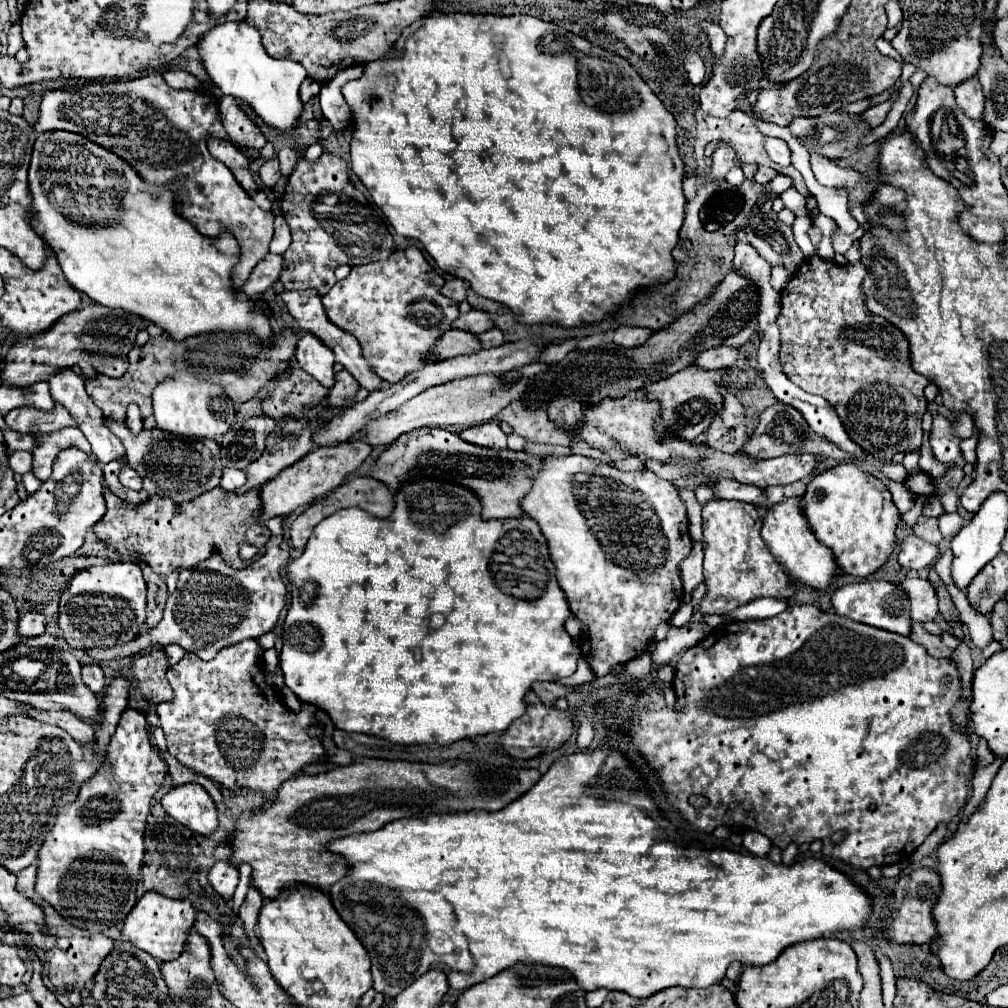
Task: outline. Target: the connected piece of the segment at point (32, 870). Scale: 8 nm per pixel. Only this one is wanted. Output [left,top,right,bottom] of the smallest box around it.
[18,865,38,899]

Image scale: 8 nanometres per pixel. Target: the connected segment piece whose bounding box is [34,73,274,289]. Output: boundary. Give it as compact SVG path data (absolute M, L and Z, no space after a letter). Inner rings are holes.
M152 73L152 75L140 77L140 79L132 79L132 81L86 85L80 89L66 89L66 91L48 91L42 97L40 119L34 129L36 131L66 129L66 131L84 133L88 139L104 145L106 149L112 149L116 155L120 155L130 165L134 165L134 169L138 169L138 173L150 185L168 183L172 189L180 191L180 201L178 201L180 215L190 219L190 223L194 223L202 235L214 237L222 229L228 229L238 239L242 257L240 257L240 263L232 271L232 281L234 281L234 287L240 289L244 285L244 281L248 279L250 271L254 269L254 265L258 265L258 261L262 261L268 253L270 239L274 233L274 227L272 227L274 215L270 211L262 211L252 201L252 197L248 197L248 193L240 187L240 183L234 179L232 171L222 161L218 161L210 155L210 151L206 147L206 137L216 135L216 137L226 139L222 123L218 123L218 117L220 117L218 101L208 91L178 91L178 89L172 89L170 85L166 85L162 73ZM84 97L96 97L96 99L102 97L104 101L94 99L96 105L92 103L90 107L84 109L80 105L80 103L84 103Z

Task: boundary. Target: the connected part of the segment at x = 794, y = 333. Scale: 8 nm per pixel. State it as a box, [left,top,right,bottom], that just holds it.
[778,257,930,461]

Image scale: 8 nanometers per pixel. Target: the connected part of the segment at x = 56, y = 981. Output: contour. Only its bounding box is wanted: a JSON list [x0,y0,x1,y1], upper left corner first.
[34,905,114,993]

